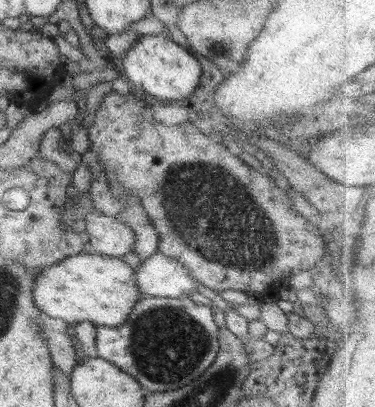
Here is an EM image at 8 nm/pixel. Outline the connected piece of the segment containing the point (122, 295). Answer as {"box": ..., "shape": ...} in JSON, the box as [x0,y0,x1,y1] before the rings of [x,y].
{"box":[32,252,142,328],"shape":[[[95,252],[68,256],[40,269],[32,299],[46,316],[64,321],[66,327],[89,321],[96,328],[122,326],[136,302],[142,300],[136,270],[121,258]]]}

